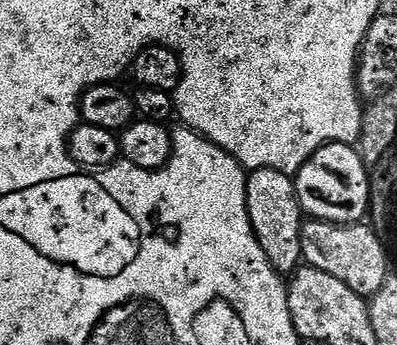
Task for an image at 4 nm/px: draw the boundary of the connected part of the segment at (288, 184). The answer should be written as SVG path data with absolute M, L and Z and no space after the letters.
M276 169L254 170L247 178L247 206L257 243L261 243L261 251L265 251L269 263L273 263L280 275L294 274L303 261L301 227L305 214L299 205L293 177Z

